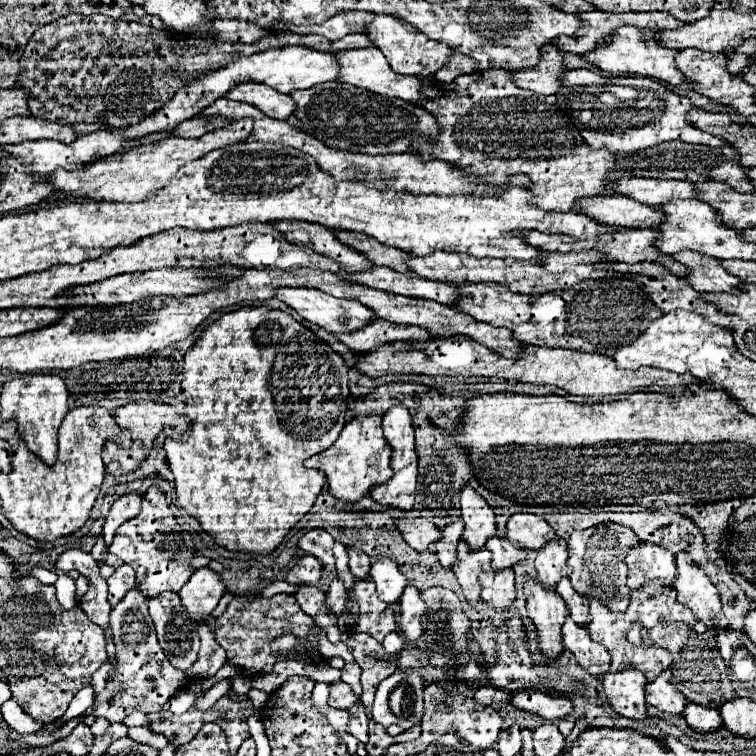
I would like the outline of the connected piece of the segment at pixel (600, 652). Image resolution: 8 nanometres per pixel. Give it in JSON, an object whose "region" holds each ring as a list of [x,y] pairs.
{"region":[[[567,616],[567,622],[563,624],[563,644],[573,652],[575,662],[583,666],[591,676],[603,678],[609,672],[611,656],[607,648],[593,642],[587,628],[577,626],[571,616]]]}

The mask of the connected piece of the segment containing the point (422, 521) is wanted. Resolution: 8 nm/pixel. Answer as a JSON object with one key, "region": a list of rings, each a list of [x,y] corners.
{"region":[[[399,518],[395,520],[395,526],[405,542],[417,552],[427,552],[429,546],[441,538],[441,530],[435,528],[427,518]]]}

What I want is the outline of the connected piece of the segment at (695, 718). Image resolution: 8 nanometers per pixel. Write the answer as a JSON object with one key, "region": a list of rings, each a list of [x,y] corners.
{"region":[[[689,704],[687,706],[685,720],[687,720],[687,726],[693,728],[695,732],[699,732],[699,734],[717,732],[723,726],[721,714],[717,710],[703,708],[703,706],[697,706],[697,704]]]}

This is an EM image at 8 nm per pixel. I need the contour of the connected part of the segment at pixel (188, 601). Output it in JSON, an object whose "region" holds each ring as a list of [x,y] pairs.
{"region":[[[199,568],[191,574],[191,578],[177,594],[189,616],[199,622],[215,610],[221,596],[225,594],[225,584],[221,582],[217,572],[209,568]]]}

